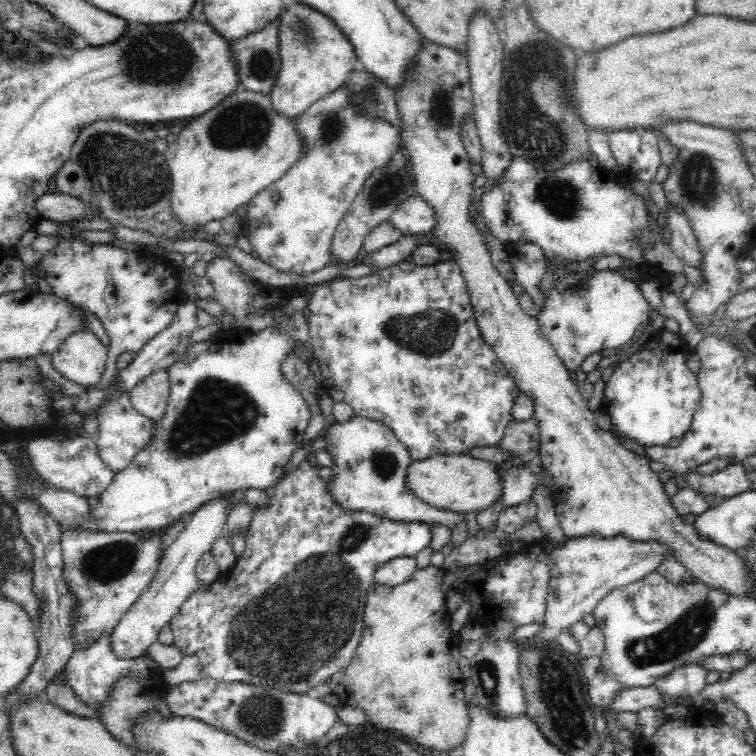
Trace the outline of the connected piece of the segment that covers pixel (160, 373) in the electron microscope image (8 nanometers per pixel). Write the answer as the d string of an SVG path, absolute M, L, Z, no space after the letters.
M166 369L157 370L130 390L133 408L153 421L161 420L169 401L170 379Z

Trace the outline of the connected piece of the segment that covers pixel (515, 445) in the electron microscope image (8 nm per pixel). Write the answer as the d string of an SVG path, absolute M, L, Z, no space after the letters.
M535 418L526 422L514 422L505 429L500 447L511 456L521 457L530 450L538 449L540 444L540 430Z

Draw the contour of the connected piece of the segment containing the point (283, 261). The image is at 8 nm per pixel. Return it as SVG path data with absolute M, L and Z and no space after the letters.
M343 86L312 103L298 116L296 127L298 135L302 135L306 152L284 176L262 189L248 202L247 215L241 218L240 224L252 246L250 254L254 258L271 264L283 272L302 275L320 270L328 262L333 261L330 245L340 219L353 204L366 178L376 168L382 168L390 162L392 154L398 150L399 132L389 121L358 112L357 108L349 103L347 88Z

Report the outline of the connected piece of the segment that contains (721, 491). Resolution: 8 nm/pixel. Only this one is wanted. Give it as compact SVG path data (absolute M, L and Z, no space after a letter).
M740 463L726 466L709 476L701 476L697 468L692 468L686 474L686 481L694 490L706 495L716 495L718 499L746 492L750 486L744 466Z

